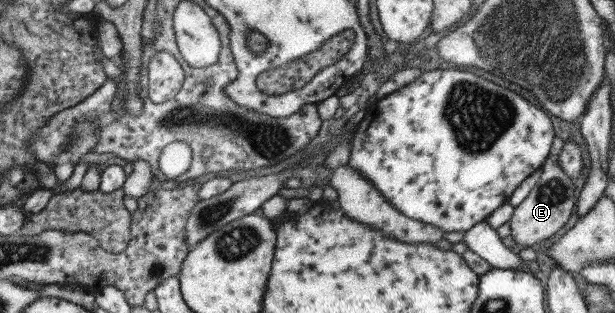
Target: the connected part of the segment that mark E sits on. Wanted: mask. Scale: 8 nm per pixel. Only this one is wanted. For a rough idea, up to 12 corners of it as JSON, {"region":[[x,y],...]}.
{"region":[[550,155],[508,221],[515,243],[531,247],[563,227],[575,186]]}

